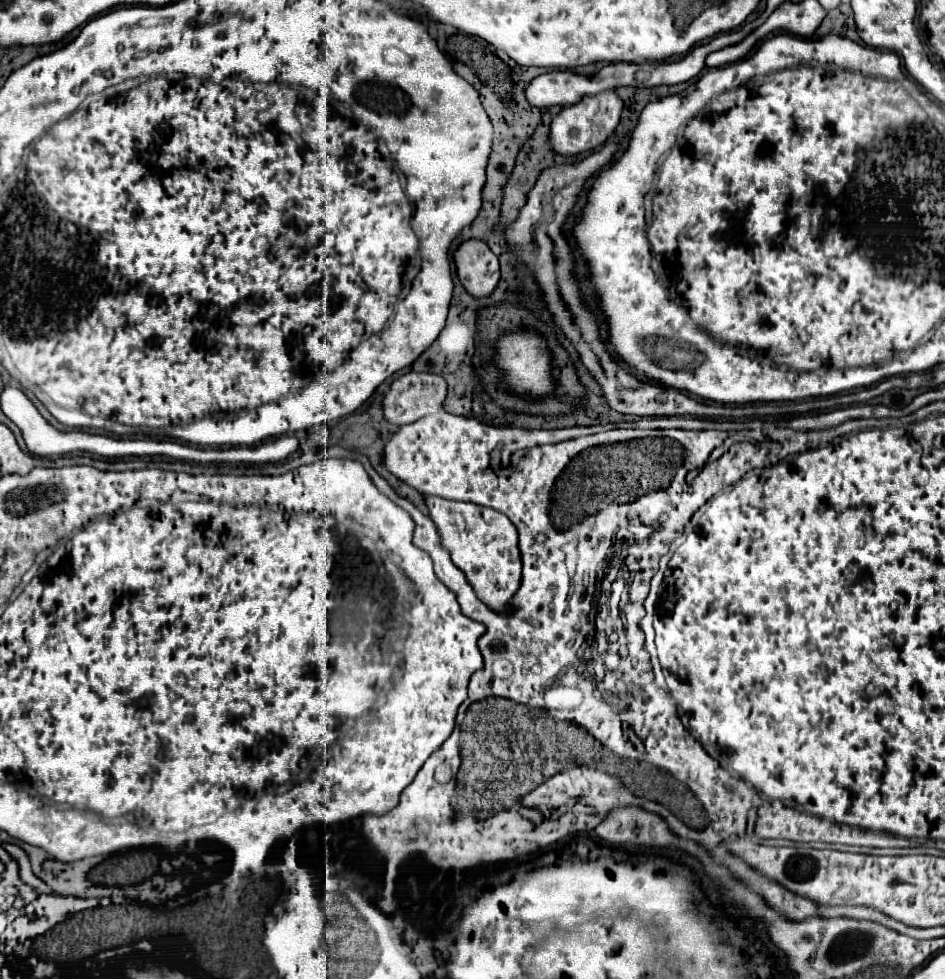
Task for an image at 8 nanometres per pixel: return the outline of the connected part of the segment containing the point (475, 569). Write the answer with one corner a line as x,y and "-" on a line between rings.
432,495
426,497
426,507
430,519
436,523
442,535
442,545
450,551
454,565
466,573
480,601
500,615
514,613
516,605
512,605
512,597
522,583
522,561
518,551
516,527
512,525
512,521
504,513
482,505

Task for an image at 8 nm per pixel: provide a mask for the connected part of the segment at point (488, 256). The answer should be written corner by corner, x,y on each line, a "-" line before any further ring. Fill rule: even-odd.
466,241
456,253
454,261
458,267
458,277
468,295
472,297
488,297
496,289
500,281
500,265
498,257
488,249
482,241

